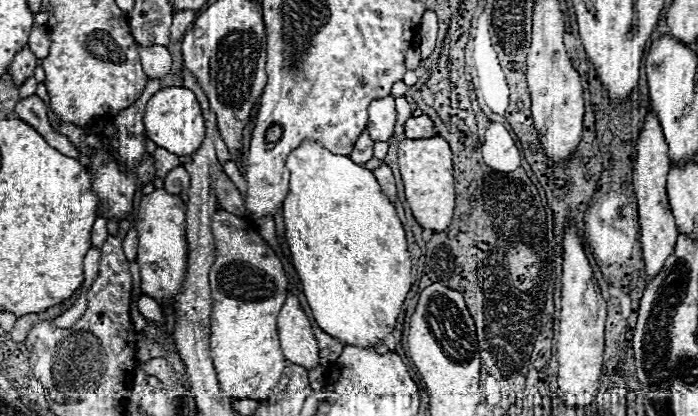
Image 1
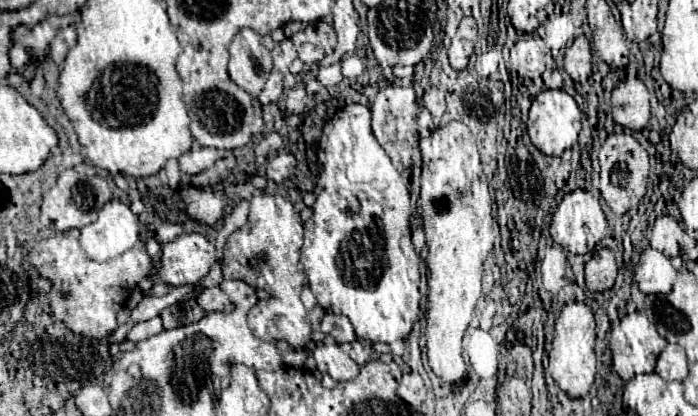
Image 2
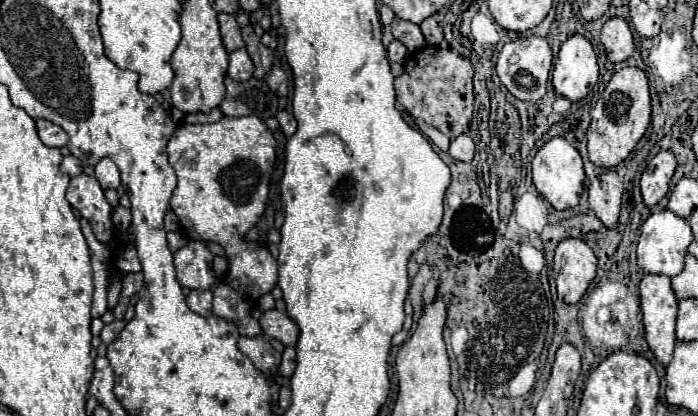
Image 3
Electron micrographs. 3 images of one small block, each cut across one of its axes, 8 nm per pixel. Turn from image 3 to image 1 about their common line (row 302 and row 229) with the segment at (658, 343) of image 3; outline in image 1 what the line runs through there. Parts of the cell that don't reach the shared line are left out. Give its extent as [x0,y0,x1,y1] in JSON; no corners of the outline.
[634,112,678,282]

